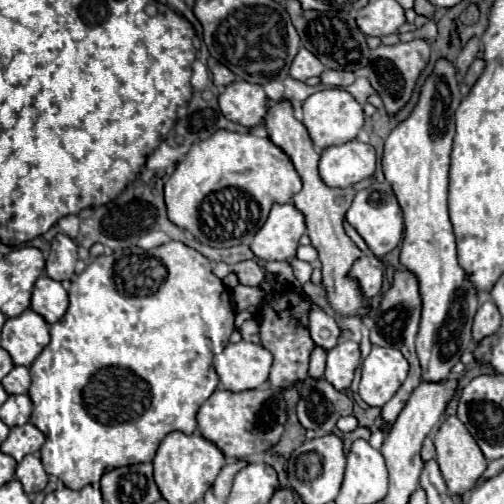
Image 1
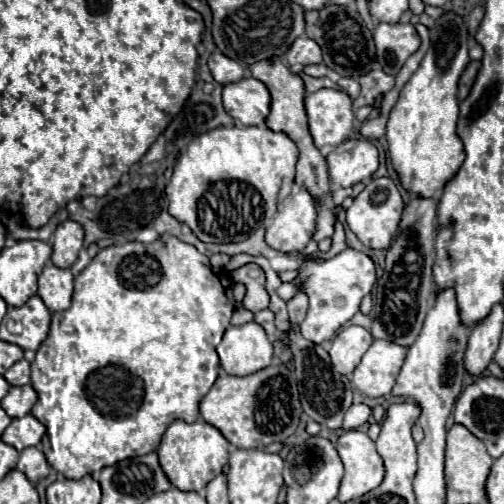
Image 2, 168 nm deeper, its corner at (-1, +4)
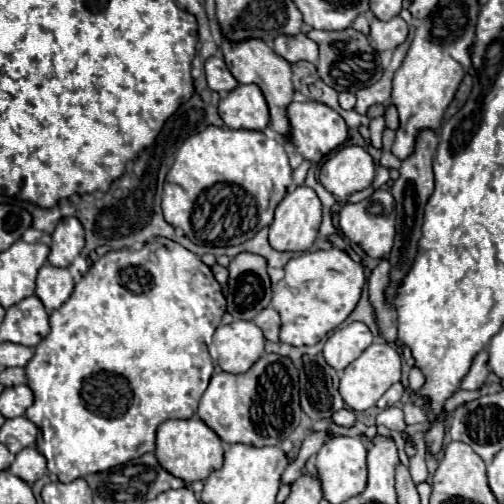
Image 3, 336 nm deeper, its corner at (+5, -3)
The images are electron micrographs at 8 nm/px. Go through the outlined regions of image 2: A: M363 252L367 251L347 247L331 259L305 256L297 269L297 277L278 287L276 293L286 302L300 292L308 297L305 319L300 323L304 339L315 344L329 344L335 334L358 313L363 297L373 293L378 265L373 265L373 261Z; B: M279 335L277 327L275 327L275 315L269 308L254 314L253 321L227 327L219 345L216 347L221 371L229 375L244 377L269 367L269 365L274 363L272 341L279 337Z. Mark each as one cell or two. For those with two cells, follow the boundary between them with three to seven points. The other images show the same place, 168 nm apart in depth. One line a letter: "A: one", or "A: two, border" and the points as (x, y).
A: one
B: two, border (254, 319), (264, 330), (272, 340)

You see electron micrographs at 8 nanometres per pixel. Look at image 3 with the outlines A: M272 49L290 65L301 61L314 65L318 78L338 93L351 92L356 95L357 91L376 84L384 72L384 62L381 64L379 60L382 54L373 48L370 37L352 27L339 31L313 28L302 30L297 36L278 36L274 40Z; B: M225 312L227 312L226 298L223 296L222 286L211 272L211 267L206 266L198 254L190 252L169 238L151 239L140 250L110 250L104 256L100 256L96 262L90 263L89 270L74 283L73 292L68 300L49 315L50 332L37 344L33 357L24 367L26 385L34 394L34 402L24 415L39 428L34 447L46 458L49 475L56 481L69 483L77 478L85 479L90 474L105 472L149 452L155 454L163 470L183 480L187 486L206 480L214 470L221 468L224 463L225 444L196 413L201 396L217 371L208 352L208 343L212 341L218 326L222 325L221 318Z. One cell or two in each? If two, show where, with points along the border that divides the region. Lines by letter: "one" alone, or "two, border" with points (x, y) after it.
A: two, border (305, 30), (305, 34), (317, 47), (318, 53), (315, 65)
B: two, border (195, 415), (187, 419), (166, 419), (156, 429), (154, 452)

